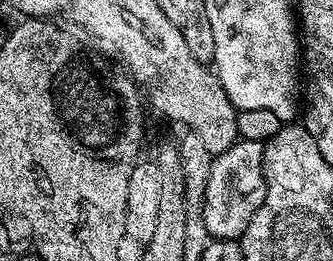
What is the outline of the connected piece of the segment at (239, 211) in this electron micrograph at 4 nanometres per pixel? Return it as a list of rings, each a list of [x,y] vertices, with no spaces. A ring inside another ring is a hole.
[[[238,138],[236,143],[232,143],[223,153],[212,156],[209,163],[209,176],[205,182],[205,200],[201,206],[203,213],[203,225],[207,233],[213,239],[235,239],[240,240],[244,235],[247,225],[251,225],[251,217],[263,205],[265,200],[265,144],[259,141],[247,141]]]

